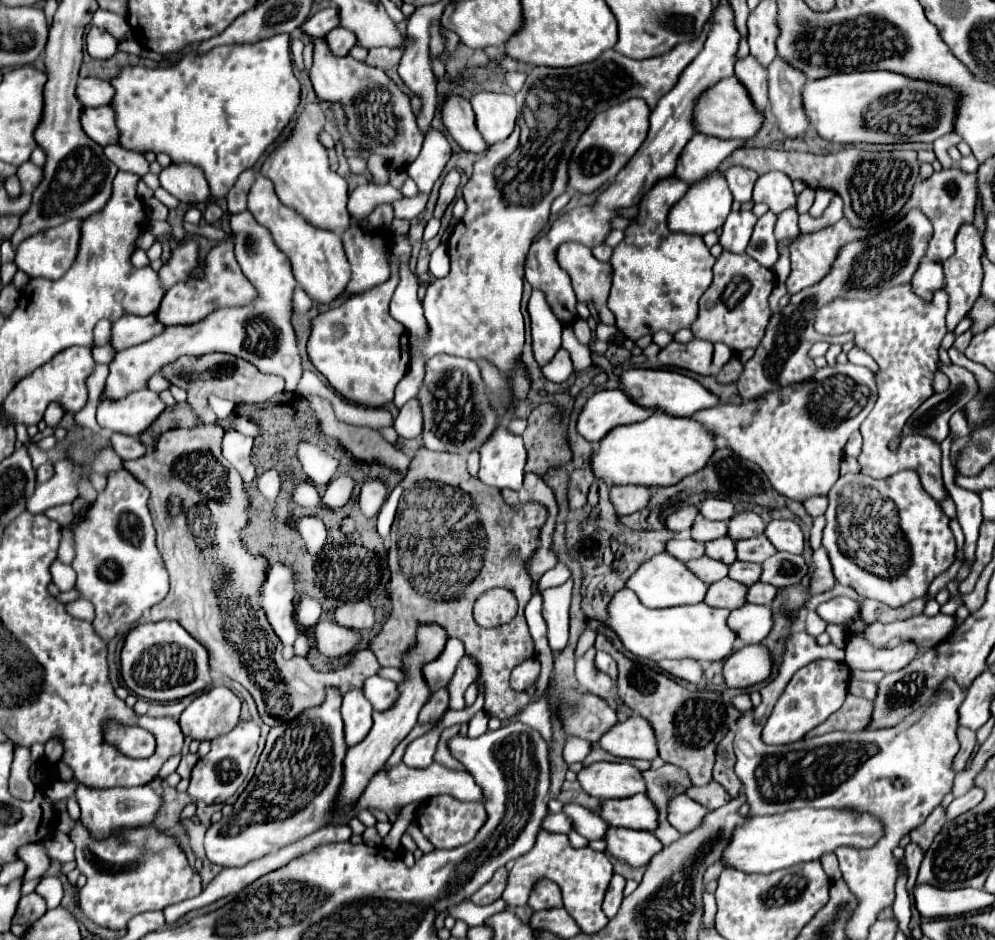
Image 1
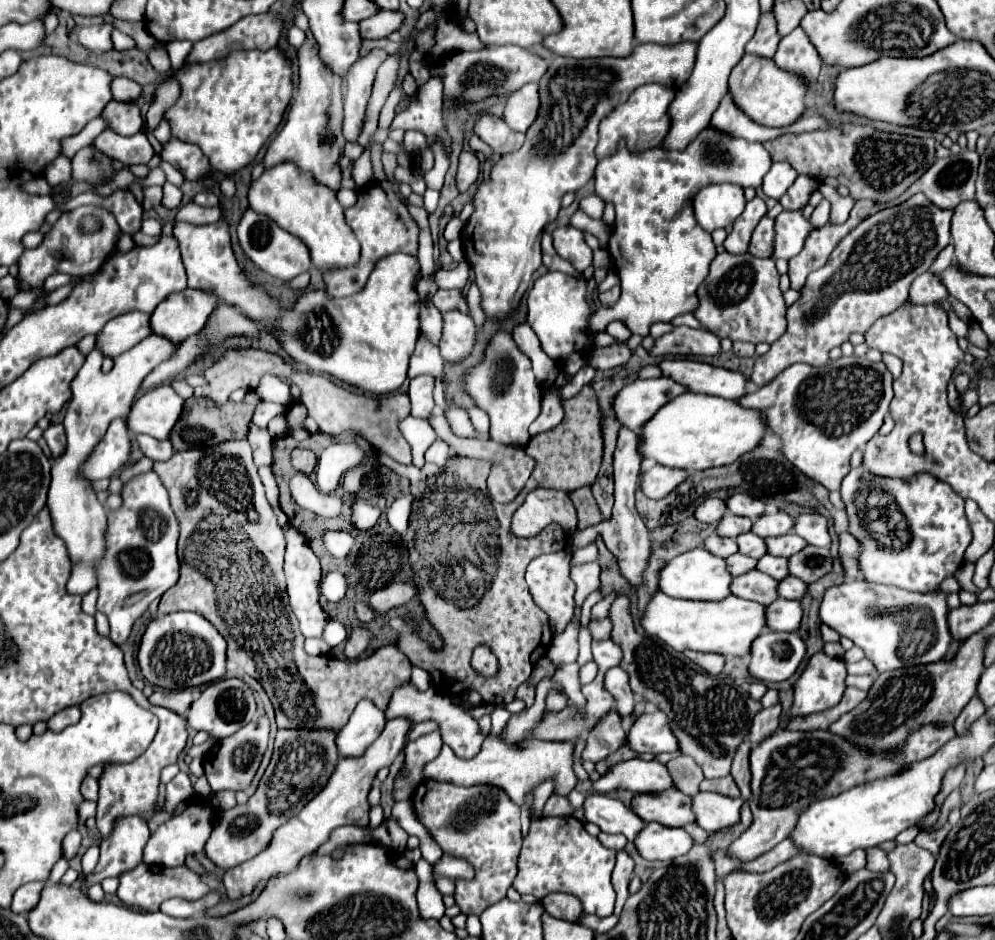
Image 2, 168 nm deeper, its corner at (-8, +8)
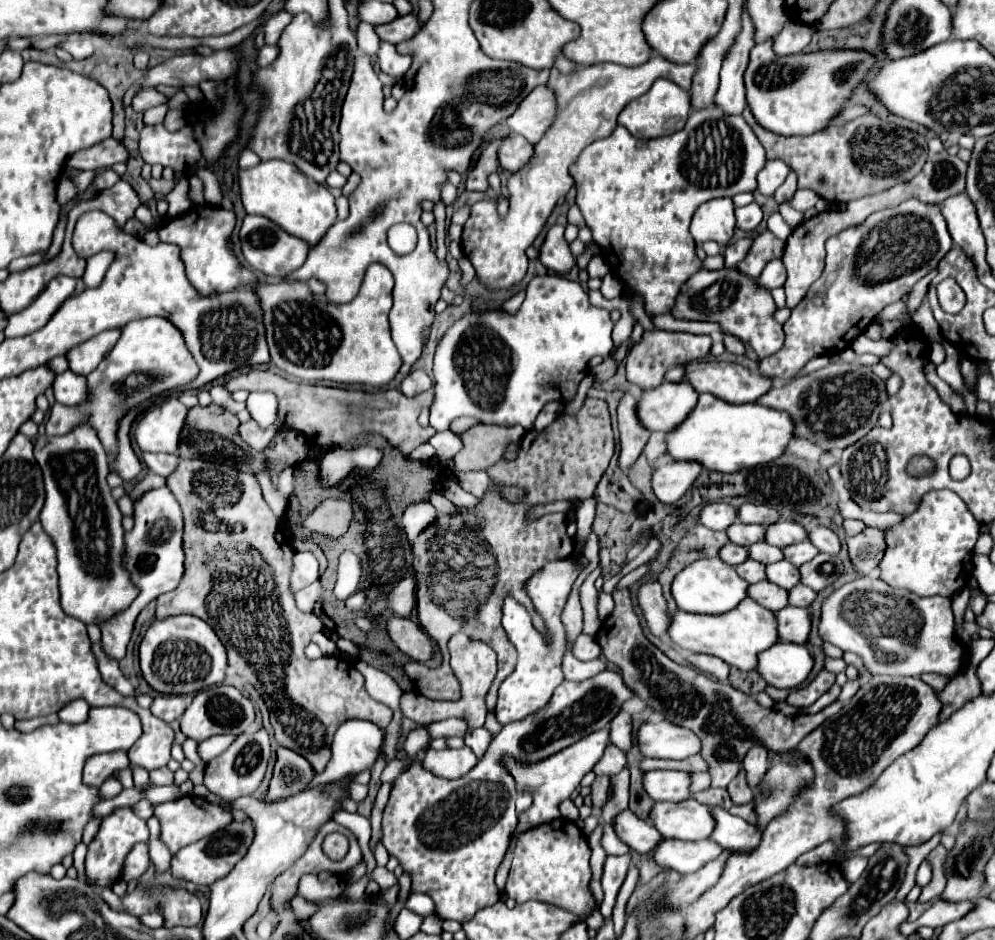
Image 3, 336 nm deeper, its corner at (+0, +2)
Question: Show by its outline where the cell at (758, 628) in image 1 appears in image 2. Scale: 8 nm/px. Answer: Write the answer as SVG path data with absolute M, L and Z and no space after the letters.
M777 598L773 604L767 606L765 620L769 630L777 632L797 632L801 622L801 604L797 600Z

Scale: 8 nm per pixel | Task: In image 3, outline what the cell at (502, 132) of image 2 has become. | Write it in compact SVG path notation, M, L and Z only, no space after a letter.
M513 134L503 142L499 150L499 164L507 172L517 172L521 170L521 166L529 162L531 156L533 156L533 144L521 138L519 134Z

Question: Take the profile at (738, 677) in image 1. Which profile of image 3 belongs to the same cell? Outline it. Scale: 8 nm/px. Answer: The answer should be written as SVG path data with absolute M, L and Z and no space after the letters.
M777 642L759 654L757 670L775 688L797 688L813 670L813 656L801 644Z

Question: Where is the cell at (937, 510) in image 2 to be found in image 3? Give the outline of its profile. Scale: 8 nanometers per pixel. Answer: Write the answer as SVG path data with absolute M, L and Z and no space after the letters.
M933 490L923 496L921 506L901 524L887 532L887 552L881 562L881 580L889 586L905 588L917 596L953 596L963 590L973 578L973 546L979 536L979 524L969 514L969 508L953 490Z

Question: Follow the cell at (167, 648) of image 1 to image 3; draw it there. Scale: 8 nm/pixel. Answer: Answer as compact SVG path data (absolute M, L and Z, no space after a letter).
M169 616L155 620L139 646L139 664L147 684L161 694L193 694L223 684L227 652L215 630L197 616Z

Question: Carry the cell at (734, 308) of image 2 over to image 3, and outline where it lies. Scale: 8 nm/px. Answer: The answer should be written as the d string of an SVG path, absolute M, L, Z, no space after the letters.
M721 268L721 270L699 270L693 274L683 286L681 292L675 298L675 306L671 314L675 318L685 320L701 320L701 322L717 322L721 324L723 332L729 332L743 342L751 344L757 352L759 360L775 354L783 346L783 328L773 320L775 302L771 298L771 292L757 286L755 280L741 274L735 268Z

